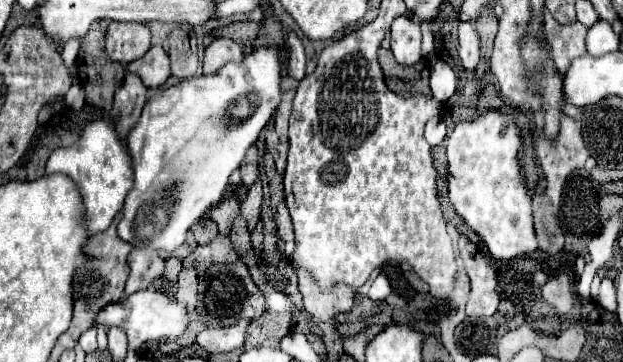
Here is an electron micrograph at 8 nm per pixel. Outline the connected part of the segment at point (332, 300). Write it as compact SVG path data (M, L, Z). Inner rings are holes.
M305 272L299 274L299 292L303 294L305 310L311 316L315 316L323 322L331 322L331 324L337 322L339 314L349 312L355 302L355 292L351 286L339 284L331 292L323 294L315 288L315 282Z

